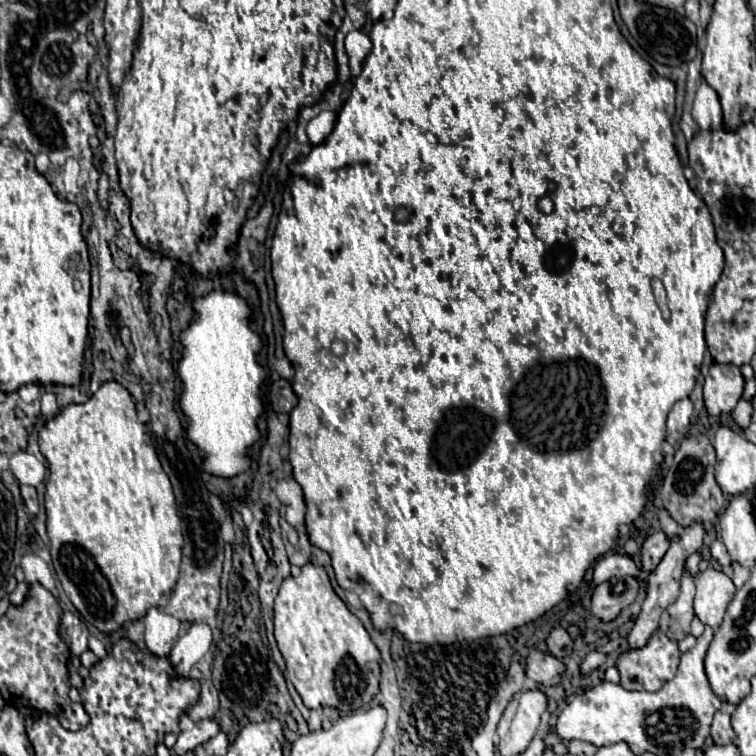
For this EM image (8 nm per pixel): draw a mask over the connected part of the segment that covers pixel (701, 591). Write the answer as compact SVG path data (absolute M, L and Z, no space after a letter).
M706 568L696 578L696 596L694 596L696 616L704 624L718 628L722 624L728 604L734 598L734 592L736 592L736 586L724 572Z

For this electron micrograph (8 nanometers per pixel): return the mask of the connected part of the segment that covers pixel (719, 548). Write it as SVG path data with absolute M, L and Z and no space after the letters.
M716 538L716 540L710 544L710 552L712 552L712 558L714 558L720 566L730 566L732 560L730 556L728 556L726 546L722 544L722 540Z

